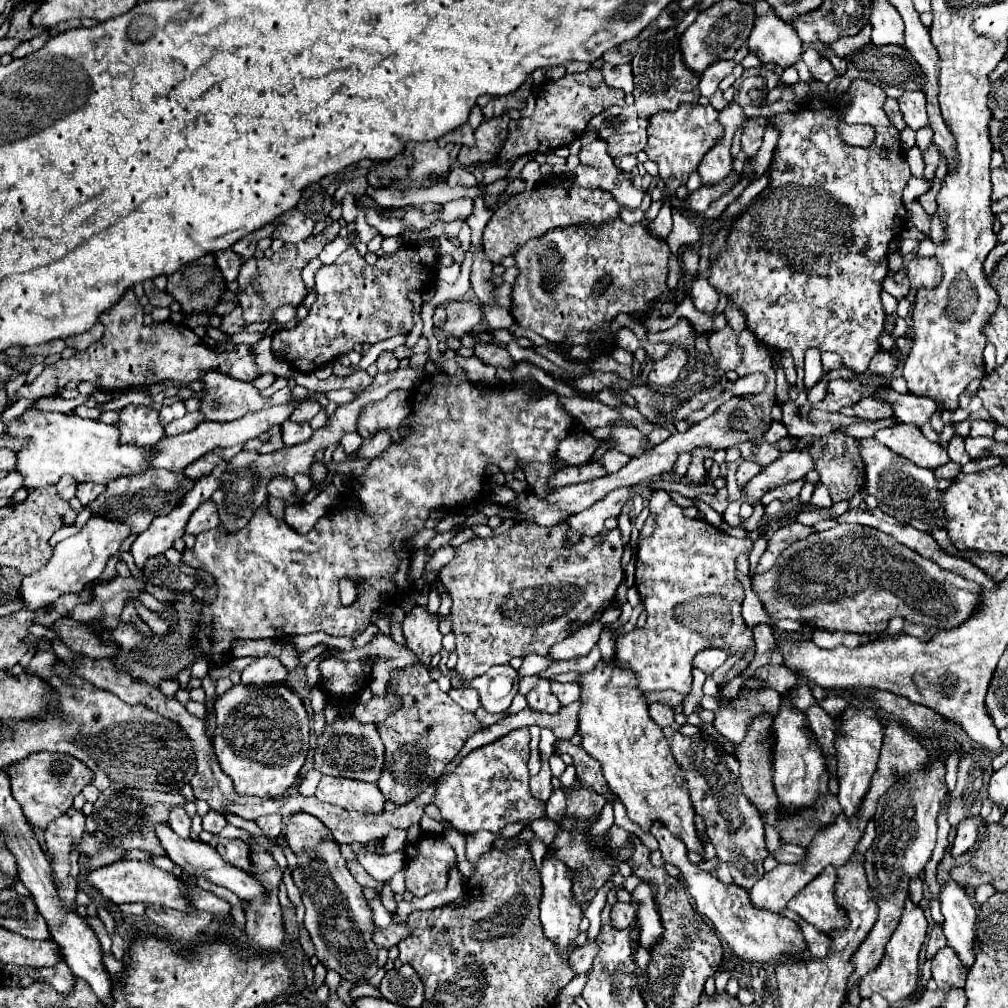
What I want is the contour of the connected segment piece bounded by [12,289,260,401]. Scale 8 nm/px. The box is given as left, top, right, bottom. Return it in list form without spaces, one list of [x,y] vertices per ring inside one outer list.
[[[128,289],[124,295],[122,295],[122,299],[114,305],[114,307],[110,307],[110,311],[106,311],[102,317],[100,317],[100,321],[104,323],[104,327],[106,327],[106,331],[104,331],[104,335],[102,335],[102,339],[98,341],[98,343],[92,343],[86,351],[78,351],[72,359],[60,359],[58,363],[54,363],[54,365],[48,365],[38,377],[36,377],[36,381],[34,383],[30,383],[30,385],[22,385],[18,391],[16,391],[16,397],[12,399],[12,401],[16,401],[16,399],[30,399],[30,401],[36,401],[36,399],[40,399],[40,397],[52,397],[52,395],[58,395],[62,389],[64,389],[64,385],[68,383],[68,381],[94,381],[96,385],[100,385],[100,389],[106,389],[106,391],[128,391],[128,389],[132,389],[132,387],[148,387],[148,385],[154,385],[154,383],[162,383],[162,381],[166,381],[166,379],[170,379],[170,381],[178,381],[178,383],[190,383],[190,381],[196,381],[198,377],[200,377],[200,371],[206,371],[208,367],[220,367],[222,371],[228,371],[228,373],[232,373],[232,375],[236,375],[236,379],[244,379],[244,381],[254,381],[256,377],[260,377],[260,371],[258,371],[258,365],[256,365],[256,361],[254,361],[254,351],[252,351],[252,345],[236,345],[234,347],[234,351],[216,351],[216,349],[210,349],[206,343],[202,343],[202,339],[198,339],[196,335],[194,335],[194,331],[192,329],[188,329],[186,325],[176,325],[176,323],[172,323],[172,321],[168,321],[168,323],[154,323],[154,325],[144,325],[144,309],[142,309],[142,305],[138,303],[138,297],[136,297],[136,293],[132,291],[132,289]]]

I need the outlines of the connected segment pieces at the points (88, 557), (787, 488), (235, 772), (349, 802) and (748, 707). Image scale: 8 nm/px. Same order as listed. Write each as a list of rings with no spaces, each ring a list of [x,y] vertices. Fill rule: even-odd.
[[[100,515],[90,517],[90,521],[76,535],[60,541],[54,547],[50,561],[40,571],[24,577],[20,593],[22,593],[22,599],[26,601],[28,609],[46,607],[46,605],[54,603],[62,593],[80,593],[88,583],[96,581],[102,575],[108,557],[120,549],[122,541],[128,535],[130,535],[130,527],[126,523],[112,521],[112,519],[106,519]]]
[[[800,479],[800,481],[796,481],[796,483],[790,483],[790,485],[782,485],[782,487],[778,487],[778,489],[774,489],[774,491],[768,491],[760,501],[764,503],[764,505],[768,505],[770,501],[774,501],[774,499],[782,499],[782,501],[788,501],[788,499],[796,499],[798,495],[800,495],[800,487],[804,485],[804,481]]]
[[[238,685],[216,699],[214,751],[238,795],[274,799],[296,781],[310,751],[310,721],[302,699],[286,685]]]
[[[322,777],[316,787],[316,797],[346,811],[360,811],[364,815],[384,813],[386,803],[376,783],[364,783],[344,777]]]
[[[774,689],[740,691],[734,699],[720,705],[714,715],[714,727],[734,743],[742,743],[750,729],[750,719],[764,713],[776,717],[780,711],[782,695]]]

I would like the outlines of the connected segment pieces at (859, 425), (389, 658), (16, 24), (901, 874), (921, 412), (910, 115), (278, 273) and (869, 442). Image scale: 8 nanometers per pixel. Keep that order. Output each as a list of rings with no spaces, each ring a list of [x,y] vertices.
[[[857,418],[856,422],[848,427],[847,433],[857,439],[873,437],[878,429],[888,427],[894,423],[895,420],[893,418],[884,420],[866,420]]]
[[[378,635],[374,637],[372,643],[366,647],[359,647],[350,651],[342,651],[335,654],[336,657],[343,661],[355,661],[362,657],[372,657],[374,659],[374,673],[370,681],[370,689],[374,695],[384,697],[386,695],[386,683],[390,679],[392,669],[401,669],[410,665],[420,665],[422,661],[410,651],[400,645],[396,645],[390,637]]]
[[[18,7],[14,17],[12,17],[12,25],[8,31],[8,37],[16,37],[20,41],[28,41],[38,37],[40,33],[30,25],[30,17],[36,11],[36,7]]]
[[[932,761],[928,771],[920,771],[908,775],[910,787],[894,787],[894,793],[886,793],[878,799],[878,807],[874,813],[876,823],[876,839],[866,851],[866,879],[872,891],[872,897],[878,903],[878,921],[874,923],[868,937],[860,943],[856,953],[852,955],[854,971],[848,979],[848,987],[856,987],[868,971],[874,971],[886,953],[886,943],[900,921],[904,911],[904,903],[908,899],[908,889],[912,877],[922,877],[924,867],[936,847],[936,831],[938,831],[938,815],[948,797],[946,781],[944,781],[944,763]]]
[[[906,395],[898,401],[898,407],[894,409],[894,419],[904,421],[904,423],[924,425],[926,421],[930,421],[934,411],[936,411],[936,405],[934,405],[932,399]]]
[[[906,91],[898,99],[900,111],[904,115],[904,121],[910,129],[918,131],[928,125],[928,113],[926,113],[926,95],[922,91]]]
[[[324,231],[320,235],[310,235],[308,239],[300,241],[300,243],[290,243],[290,245],[284,245],[278,253],[274,253],[272,257],[262,257],[258,259],[258,271],[260,271],[260,277],[256,279],[254,283],[254,289],[246,289],[242,295],[240,295],[240,305],[244,309],[244,321],[246,323],[264,323],[264,321],[270,321],[272,317],[272,309],[276,307],[282,307],[282,305],[292,305],[292,307],[298,307],[304,297],[306,297],[306,287],[304,287],[304,281],[302,281],[302,267],[308,265],[308,261],[312,257],[316,257],[324,245],[328,243],[328,237],[324,235]]]
[[[862,439],[860,455],[866,467],[866,491],[878,499],[880,511],[900,521],[906,521],[920,531],[944,527],[944,511],[940,511],[940,489],[936,487],[934,471],[916,467],[904,457],[892,453],[876,439]]]

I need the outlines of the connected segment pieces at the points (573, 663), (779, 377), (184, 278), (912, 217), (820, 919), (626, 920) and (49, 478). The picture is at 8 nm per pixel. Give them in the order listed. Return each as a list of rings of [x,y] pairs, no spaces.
[[[594,647],[588,655],[578,657],[578,659],[570,659],[570,661],[556,661],[550,669],[546,669],[544,673],[540,673],[540,677],[554,677],[558,673],[566,673],[566,671],[578,671],[578,673],[590,673],[594,671],[594,667],[598,665],[598,661],[602,659],[598,647]]]
[[[781,368],[777,369],[775,371],[776,375],[776,395],[780,399],[788,399],[788,389],[789,384],[786,381],[786,378],[784,376],[784,372]]]
[[[204,255],[192,263],[186,263],[176,273],[168,275],[166,291],[182,305],[184,313],[196,309],[212,309],[218,297],[224,293],[226,281],[214,261],[214,255]]]
[[[918,201],[906,205],[908,209],[908,221],[922,233],[930,233],[930,223],[932,223],[932,215],[928,215],[922,205]]]
[[[832,869],[832,873],[820,873],[816,881],[808,883],[788,901],[788,909],[796,911],[804,921],[826,935],[830,931],[844,931],[850,925],[846,921],[846,913],[836,903],[836,879],[836,869]]]
[[[616,901],[616,903],[612,905],[612,913],[610,913],[612,925],[614,925],[616,929],[628,929],[628,927],[634,923],[637,908],[637,905]]]
[[[26,409],[20,417],[10,421],[6,433],[18,439],[26,439],[26,445],[16,453],[16,471],[24,477],[26,489],[58,483],[62,475],[72,475],[80,483],[92,481],[106,485],[116,477],[134,475],[136,471],[148,469],[146,457],[150,453],[150,447],[120,445],[116,427],[102,421]]]

